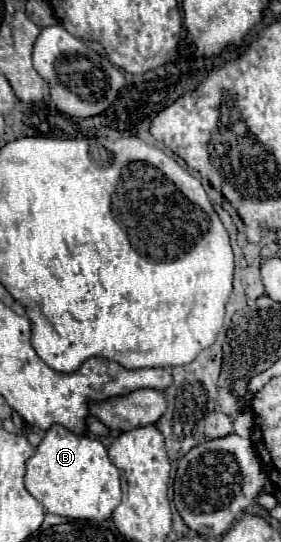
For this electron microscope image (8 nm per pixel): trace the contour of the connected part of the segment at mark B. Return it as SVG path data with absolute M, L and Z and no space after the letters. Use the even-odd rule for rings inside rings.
M58 424L46 432L34 456L26 462L24 482L48 514L70 520L110 520L122 498L118 468L110 462L102 442L88 434L76 436Z

